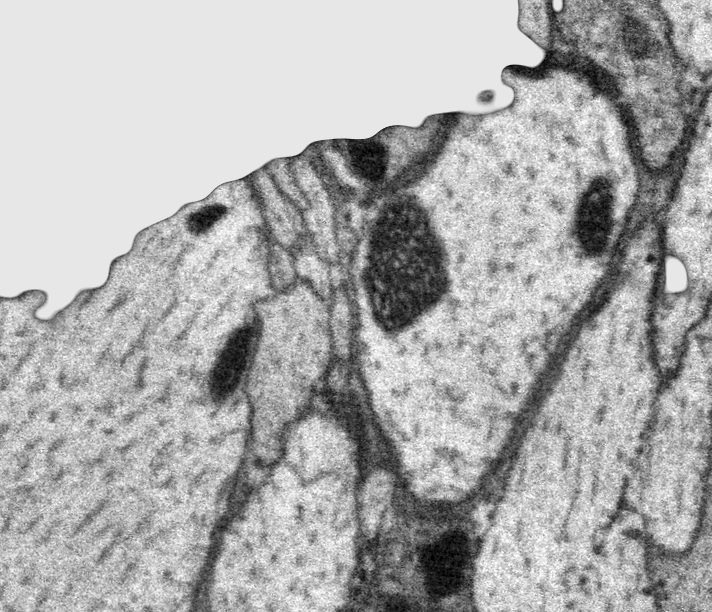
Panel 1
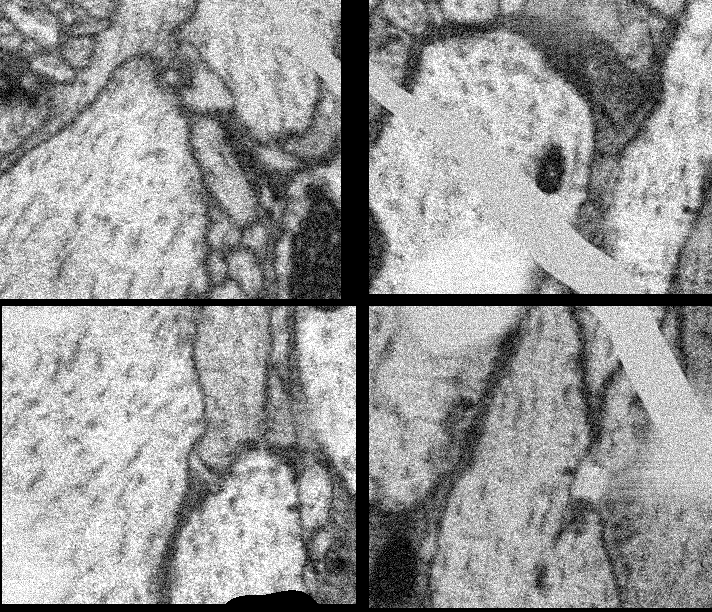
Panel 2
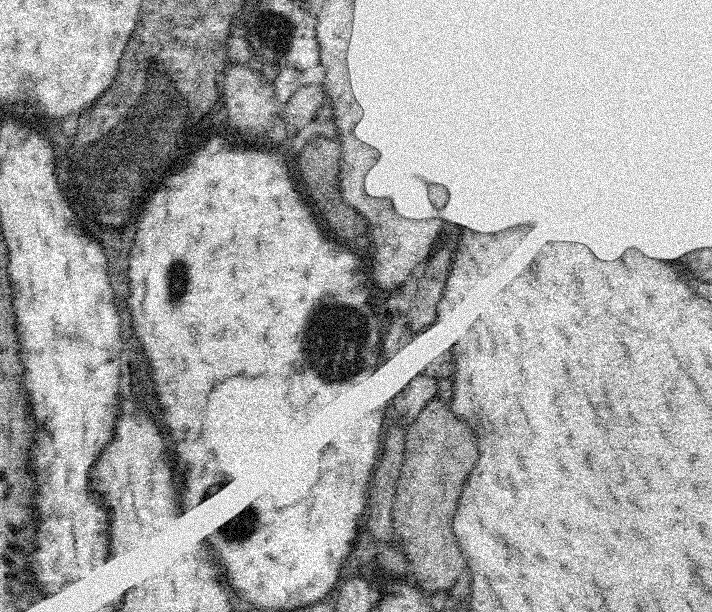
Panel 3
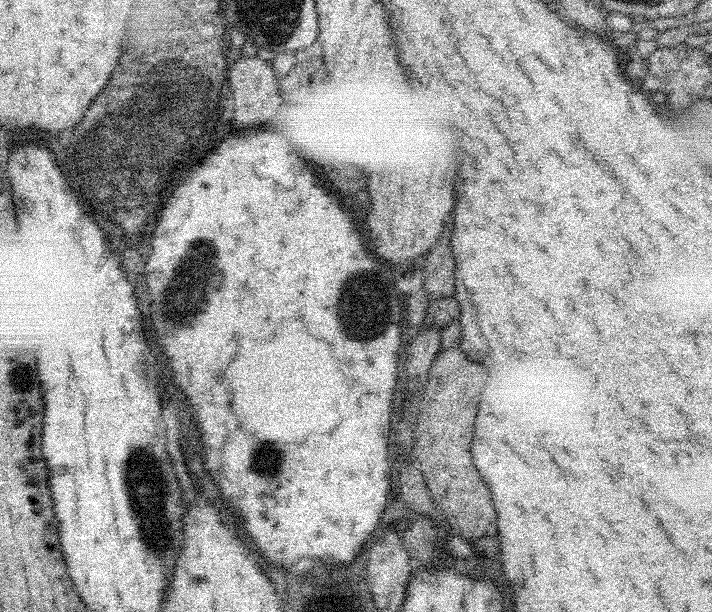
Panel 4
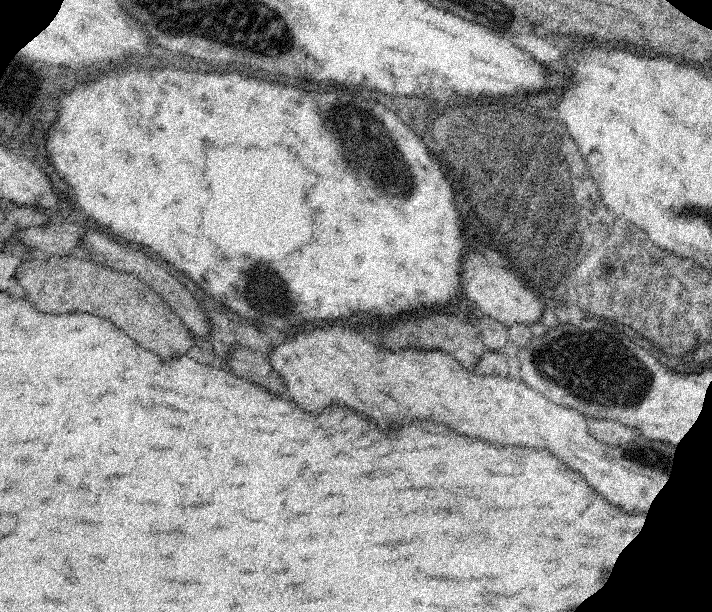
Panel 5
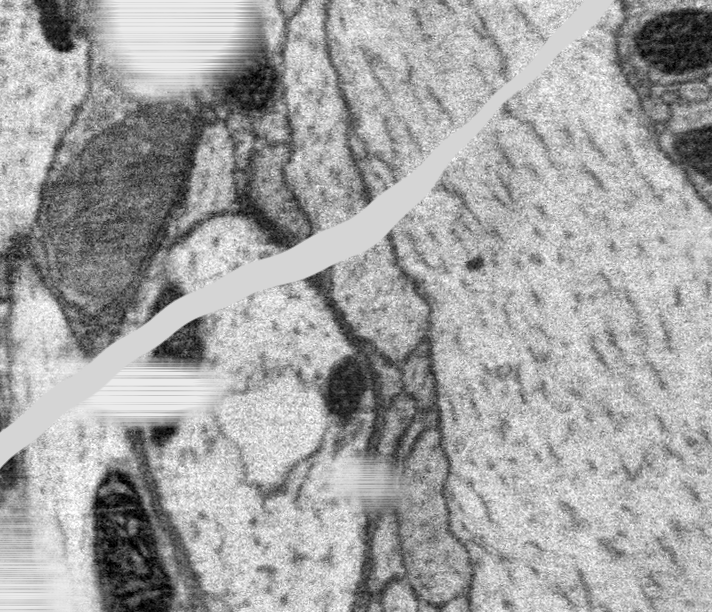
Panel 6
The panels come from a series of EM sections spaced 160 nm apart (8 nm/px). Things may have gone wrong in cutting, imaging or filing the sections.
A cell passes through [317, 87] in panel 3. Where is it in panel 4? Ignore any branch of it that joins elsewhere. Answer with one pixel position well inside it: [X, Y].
[296, 88]

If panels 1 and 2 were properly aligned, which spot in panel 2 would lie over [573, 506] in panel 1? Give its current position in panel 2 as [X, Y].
[525, 465]

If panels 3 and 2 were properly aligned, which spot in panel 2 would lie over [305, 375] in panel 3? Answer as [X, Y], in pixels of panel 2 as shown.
[376, 318]

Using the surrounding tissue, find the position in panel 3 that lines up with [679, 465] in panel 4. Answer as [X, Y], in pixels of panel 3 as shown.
[647, 562]

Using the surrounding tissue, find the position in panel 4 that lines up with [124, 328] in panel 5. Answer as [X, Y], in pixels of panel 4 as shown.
[462, 433]

